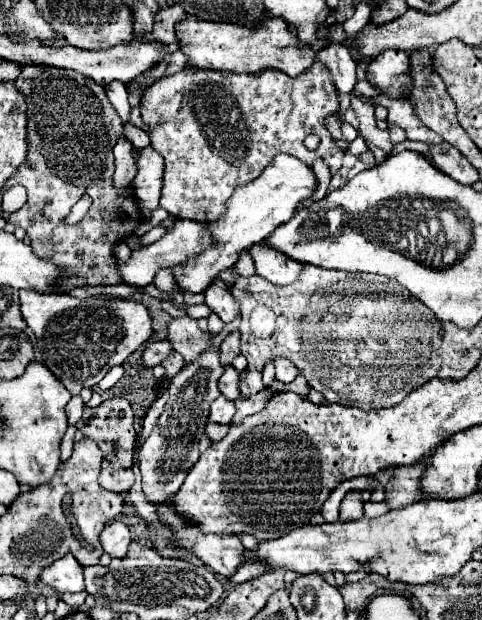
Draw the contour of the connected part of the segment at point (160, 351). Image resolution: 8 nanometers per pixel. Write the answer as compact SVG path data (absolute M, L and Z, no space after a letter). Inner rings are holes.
M162 339L162 341L148 343L146 349L140 353L140 357L146 367L154 367L160 365L168 357L168 353L172 353L172 343L168 339Z

